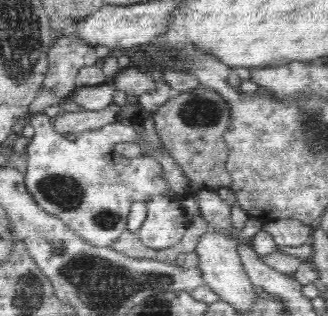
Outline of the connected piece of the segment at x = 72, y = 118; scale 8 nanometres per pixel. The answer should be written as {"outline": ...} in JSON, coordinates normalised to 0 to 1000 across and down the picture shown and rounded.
{"outline":[[[335,329],[311,351],[247,348],[238,358],[186,354],[159,377],[165,415],[195,427],[235,427],[241,421],[311,408],[357,386],[366,345],[360,329]]]}

